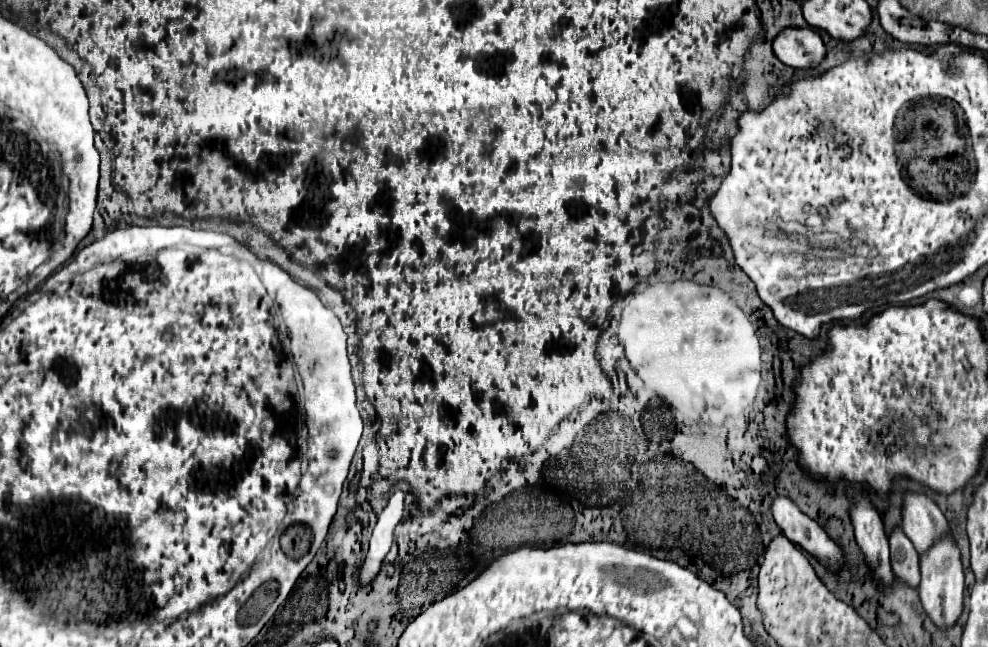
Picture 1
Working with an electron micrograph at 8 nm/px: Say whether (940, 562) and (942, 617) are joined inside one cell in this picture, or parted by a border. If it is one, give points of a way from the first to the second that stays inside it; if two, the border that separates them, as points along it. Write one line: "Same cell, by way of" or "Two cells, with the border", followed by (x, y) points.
Same cell, by way of (935, 602), (940, 619)

